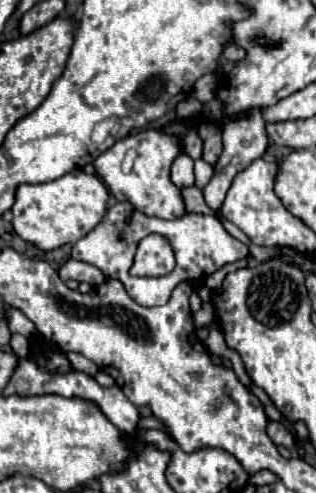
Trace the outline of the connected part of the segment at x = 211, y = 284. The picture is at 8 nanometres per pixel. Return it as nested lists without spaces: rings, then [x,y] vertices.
[[[249,257],[239,260],[232,264],[227,264],[224,267],[222,267],[220,270],[217,270],[216,272],[214,272],[214,274],[207,276],[205,280],[206,286],[211,290],[216,290],[220,288],[227,274],[229,274],[230,272],[236,271],[237,269],[246,267],[248,265],[248,260],[249,260]]]

